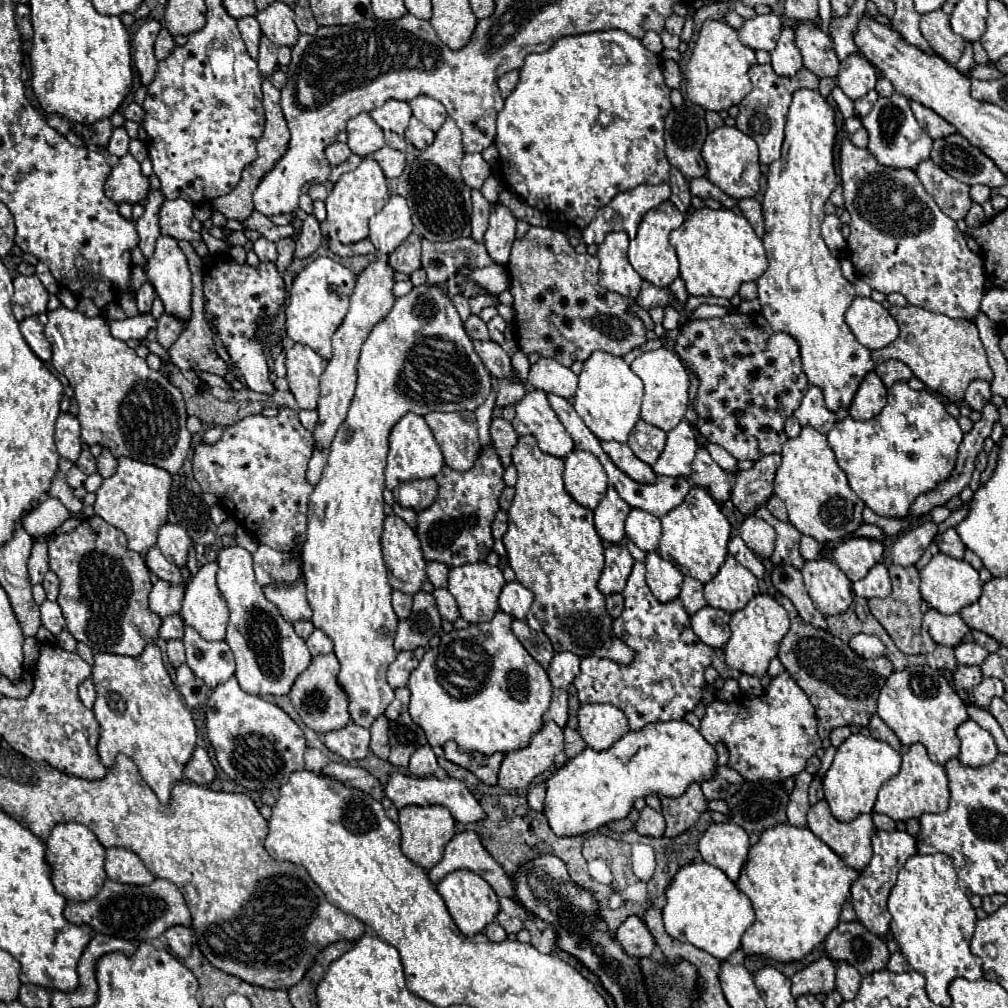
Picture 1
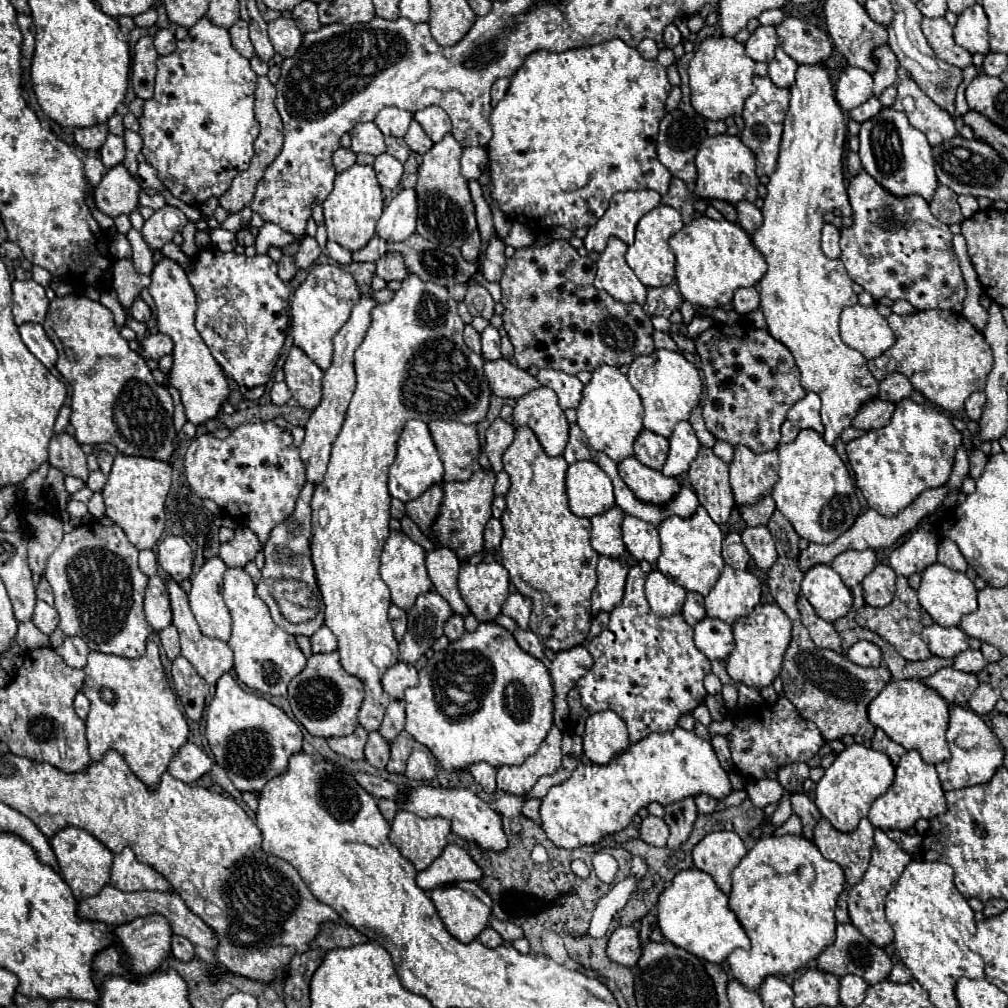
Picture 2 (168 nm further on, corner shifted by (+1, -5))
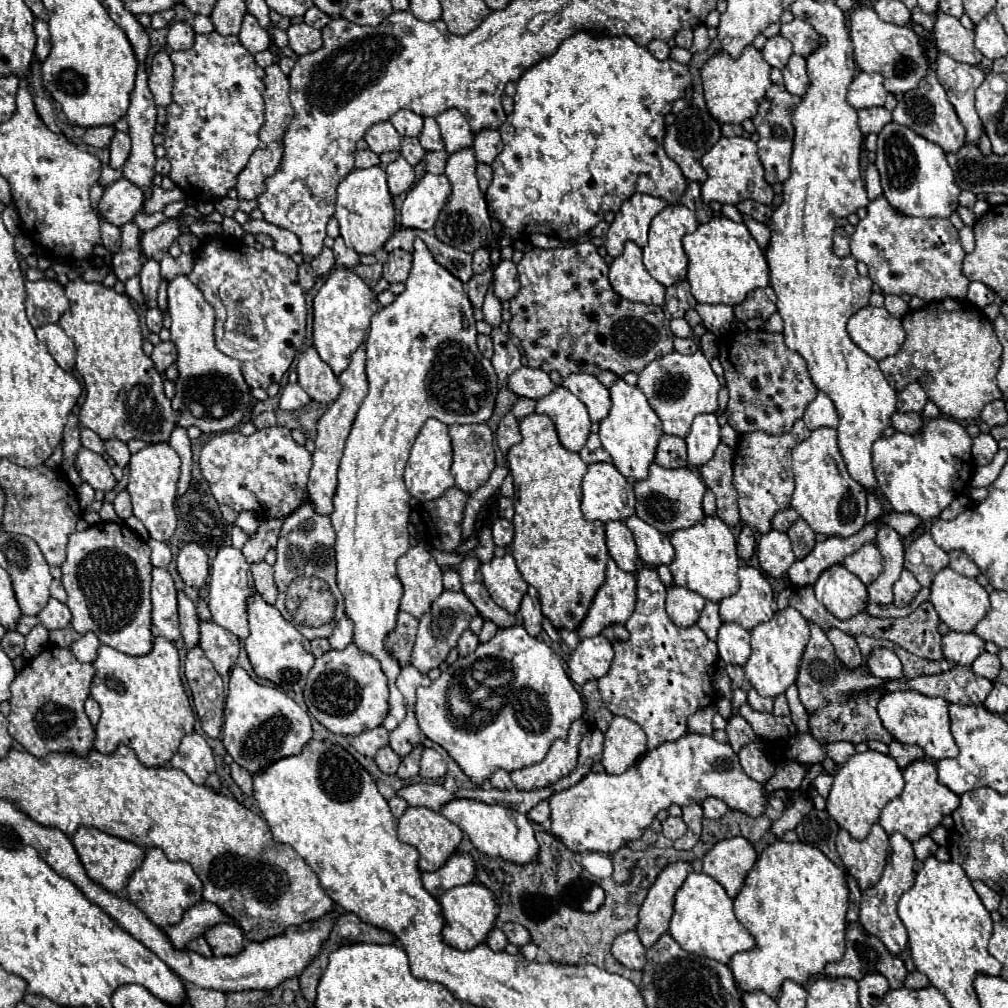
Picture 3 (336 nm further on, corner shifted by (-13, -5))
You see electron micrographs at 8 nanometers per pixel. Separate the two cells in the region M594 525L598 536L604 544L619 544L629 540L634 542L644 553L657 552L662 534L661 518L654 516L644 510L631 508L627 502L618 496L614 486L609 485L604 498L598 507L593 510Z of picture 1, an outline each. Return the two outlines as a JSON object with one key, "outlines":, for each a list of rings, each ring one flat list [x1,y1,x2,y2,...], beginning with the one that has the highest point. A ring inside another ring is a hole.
{"outlines":[[[609,485,604,498,593,510,596,532,604,544,625,542,625,520,630,509,631,506,618,496,614,486]],[[638,508,630,509,625,520,626,540,634,542,644,553,657,552,661,534,661,518]]]}

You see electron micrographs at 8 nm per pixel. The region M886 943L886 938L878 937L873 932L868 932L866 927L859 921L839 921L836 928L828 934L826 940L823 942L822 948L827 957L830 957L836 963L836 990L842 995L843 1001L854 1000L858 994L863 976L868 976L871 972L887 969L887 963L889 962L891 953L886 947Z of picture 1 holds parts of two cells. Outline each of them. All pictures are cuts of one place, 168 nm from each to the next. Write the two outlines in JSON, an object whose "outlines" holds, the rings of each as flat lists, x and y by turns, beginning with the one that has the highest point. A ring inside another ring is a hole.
{"outlines":[[[839,921,822,948,834,963,845,961,854,965,861,976,868,976,871,972,887,969,891,953,886,943,886,938,868,932,859,921]],[[839,961,836,966,836,990,842,995,843,1001,854,1000,863,976,854,965,847,964,845,961]]]}

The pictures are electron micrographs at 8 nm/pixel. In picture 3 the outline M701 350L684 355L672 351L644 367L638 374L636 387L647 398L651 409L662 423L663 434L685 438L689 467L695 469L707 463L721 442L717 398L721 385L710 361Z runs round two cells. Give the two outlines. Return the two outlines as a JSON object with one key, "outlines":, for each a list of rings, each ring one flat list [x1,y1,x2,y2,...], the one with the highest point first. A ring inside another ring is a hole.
{"outlines":[[[699,349,689,355,672,351,651,361,638,374,636,387,659,417,663,434,687,438,696,416,702,413,716,413,719,408,717,395,721,385,710,361,703,354]],[[702,413,695,417,685,438,689,467,698,469,713,457,721,442,720,423,716,413]]]}

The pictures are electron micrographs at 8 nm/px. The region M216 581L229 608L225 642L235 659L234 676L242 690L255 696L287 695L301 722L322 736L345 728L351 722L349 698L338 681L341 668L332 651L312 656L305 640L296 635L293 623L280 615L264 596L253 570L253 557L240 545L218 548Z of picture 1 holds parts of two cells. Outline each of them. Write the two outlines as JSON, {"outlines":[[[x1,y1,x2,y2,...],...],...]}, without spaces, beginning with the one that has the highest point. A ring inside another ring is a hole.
{"outlines":[[[240,545,218,548,216,581,229,608,225,642,235,659,234,676,242,690,255,696,288,695,296,678,310,664,313,656,305,640,296,635,293,623,280,615,278,608,264,596,253,570,253,557]],[[335,653,313,656,308,668,299,674,287,695,301,722,322,736,327,732,345,728,351,722,349,698,338,681,341,666]]]}

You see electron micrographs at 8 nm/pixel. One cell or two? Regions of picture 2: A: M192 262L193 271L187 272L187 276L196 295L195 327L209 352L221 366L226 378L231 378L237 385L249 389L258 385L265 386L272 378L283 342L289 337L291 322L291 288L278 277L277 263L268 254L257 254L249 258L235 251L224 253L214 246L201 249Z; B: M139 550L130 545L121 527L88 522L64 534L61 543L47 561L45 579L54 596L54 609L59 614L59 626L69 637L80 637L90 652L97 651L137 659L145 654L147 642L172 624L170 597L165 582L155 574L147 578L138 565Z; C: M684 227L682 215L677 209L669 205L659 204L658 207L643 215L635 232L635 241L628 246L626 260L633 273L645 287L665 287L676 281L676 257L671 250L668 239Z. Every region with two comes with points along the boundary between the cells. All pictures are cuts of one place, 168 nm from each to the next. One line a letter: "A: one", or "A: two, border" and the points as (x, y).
A: one
B: two, border (149, 578), (144, 590), (143, 611), (146, 622), (156, 633)
C: one

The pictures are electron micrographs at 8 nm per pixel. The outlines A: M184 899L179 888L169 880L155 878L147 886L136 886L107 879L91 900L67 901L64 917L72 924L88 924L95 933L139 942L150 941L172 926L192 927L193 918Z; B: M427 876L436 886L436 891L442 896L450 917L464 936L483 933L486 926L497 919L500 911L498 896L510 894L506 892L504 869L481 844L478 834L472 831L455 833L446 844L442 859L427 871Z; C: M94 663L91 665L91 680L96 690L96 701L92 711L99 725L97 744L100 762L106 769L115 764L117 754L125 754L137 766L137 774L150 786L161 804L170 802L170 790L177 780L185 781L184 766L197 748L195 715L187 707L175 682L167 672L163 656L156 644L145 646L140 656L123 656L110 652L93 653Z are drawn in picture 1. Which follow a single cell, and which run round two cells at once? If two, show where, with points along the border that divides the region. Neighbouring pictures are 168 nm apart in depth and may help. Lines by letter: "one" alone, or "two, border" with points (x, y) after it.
A: one
B: two, border (435, 885), (451, 871), (470, 869), (477, 873), (498, 895)
C: one

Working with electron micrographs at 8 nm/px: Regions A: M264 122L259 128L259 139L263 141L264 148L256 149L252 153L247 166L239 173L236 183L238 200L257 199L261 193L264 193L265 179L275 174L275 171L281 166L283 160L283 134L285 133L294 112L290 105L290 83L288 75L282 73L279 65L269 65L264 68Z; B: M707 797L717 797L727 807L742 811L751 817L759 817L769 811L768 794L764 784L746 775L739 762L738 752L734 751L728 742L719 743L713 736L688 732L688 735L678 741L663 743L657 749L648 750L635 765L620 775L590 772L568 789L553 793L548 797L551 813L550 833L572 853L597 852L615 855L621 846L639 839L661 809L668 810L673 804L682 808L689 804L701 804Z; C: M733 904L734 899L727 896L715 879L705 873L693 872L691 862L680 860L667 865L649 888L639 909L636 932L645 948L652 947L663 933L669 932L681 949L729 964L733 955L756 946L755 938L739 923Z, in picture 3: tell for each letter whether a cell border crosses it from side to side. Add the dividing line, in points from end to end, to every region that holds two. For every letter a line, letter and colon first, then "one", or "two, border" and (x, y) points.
A: one
B: one
C: two, border (692, 872), (676, 890), (668, 931)

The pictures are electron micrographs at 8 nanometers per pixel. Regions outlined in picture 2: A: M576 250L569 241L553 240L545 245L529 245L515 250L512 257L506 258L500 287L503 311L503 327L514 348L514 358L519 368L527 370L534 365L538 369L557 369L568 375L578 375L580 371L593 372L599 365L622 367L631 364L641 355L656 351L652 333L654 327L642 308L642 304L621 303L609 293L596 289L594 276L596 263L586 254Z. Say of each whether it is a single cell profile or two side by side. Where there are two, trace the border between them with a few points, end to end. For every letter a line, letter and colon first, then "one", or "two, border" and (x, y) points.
A: one

